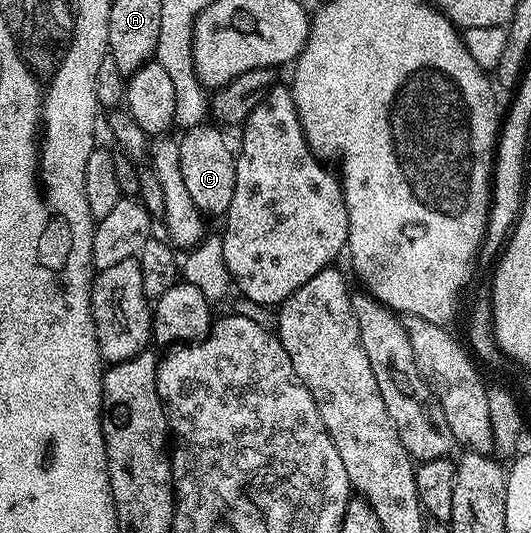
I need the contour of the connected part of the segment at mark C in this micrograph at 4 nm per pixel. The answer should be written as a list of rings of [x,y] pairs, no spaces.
[[[202,124],[184,131],[179,138],[179,168],[183,172],[183,185],[205,216],[224,216],[229,210],[231,196],[235,196],[235,150],[229,147],[228,140],[220,132],[216,125]]]

